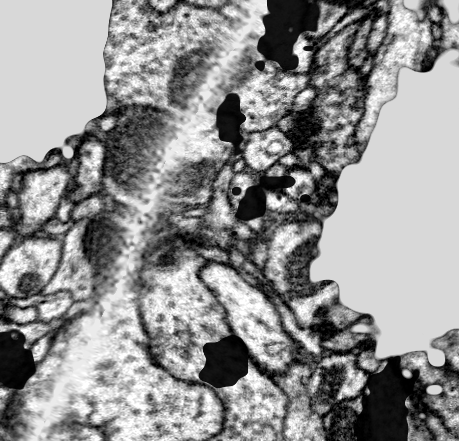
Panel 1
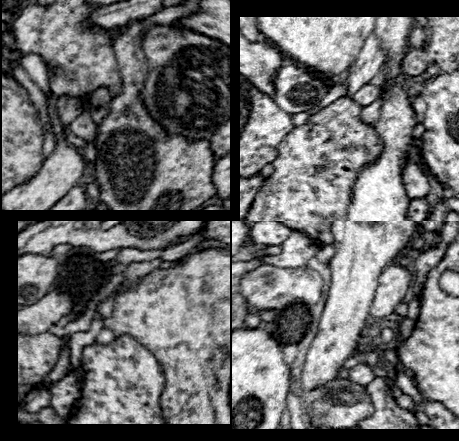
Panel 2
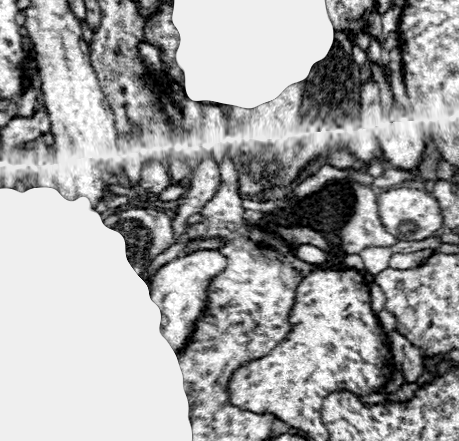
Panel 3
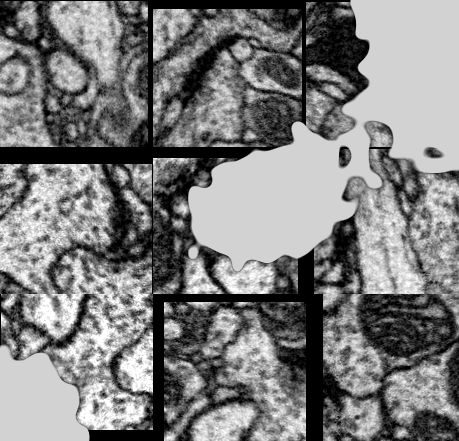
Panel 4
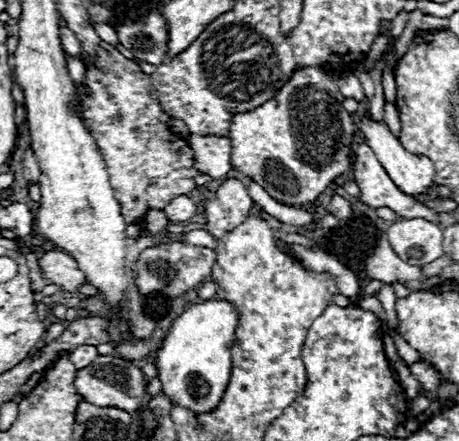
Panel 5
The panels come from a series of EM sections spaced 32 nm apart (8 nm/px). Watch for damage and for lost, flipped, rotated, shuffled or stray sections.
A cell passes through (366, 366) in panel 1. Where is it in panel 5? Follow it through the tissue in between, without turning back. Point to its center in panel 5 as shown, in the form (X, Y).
(82, 356)

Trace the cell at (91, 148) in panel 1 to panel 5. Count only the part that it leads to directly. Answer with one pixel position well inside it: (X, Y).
(377, 191)

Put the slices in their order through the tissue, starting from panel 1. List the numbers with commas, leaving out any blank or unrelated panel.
1, 3, 4, 5, 2

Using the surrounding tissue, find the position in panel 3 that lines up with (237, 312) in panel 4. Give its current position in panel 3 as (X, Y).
(217, 167)

